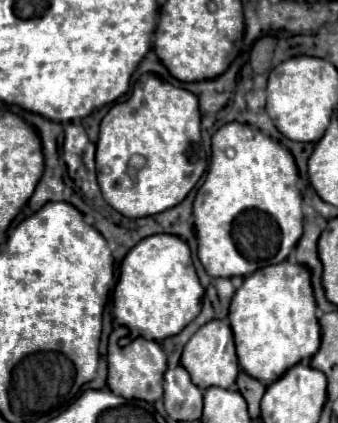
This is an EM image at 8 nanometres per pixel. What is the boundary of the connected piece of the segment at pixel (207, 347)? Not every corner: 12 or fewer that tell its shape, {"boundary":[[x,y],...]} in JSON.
{"boundary":[[208,321],[180,363],[200,389],[234,389],[232,327]]}

